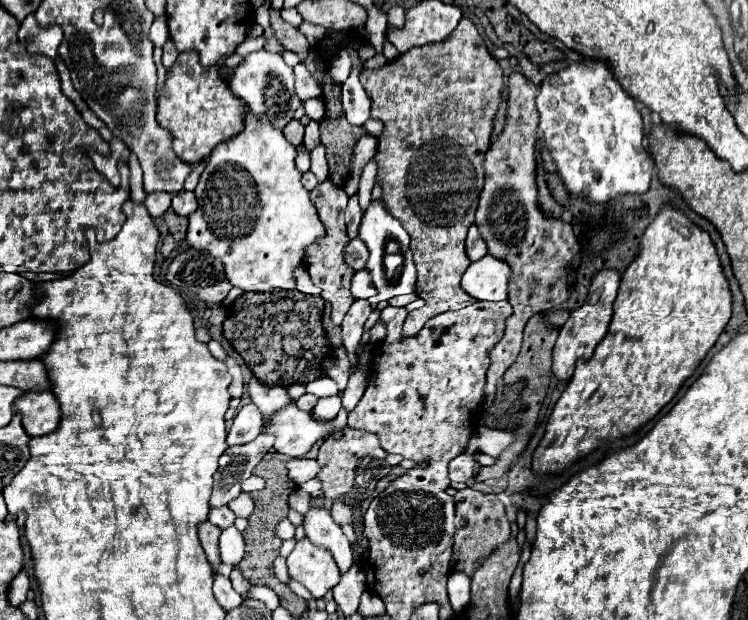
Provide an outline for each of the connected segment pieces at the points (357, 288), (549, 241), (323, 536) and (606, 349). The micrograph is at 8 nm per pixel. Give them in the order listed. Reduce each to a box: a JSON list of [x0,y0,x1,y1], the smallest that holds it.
[[352,268,376,298],[476,72,580,406],[304,508,352,572],[534,204,732,472]]

